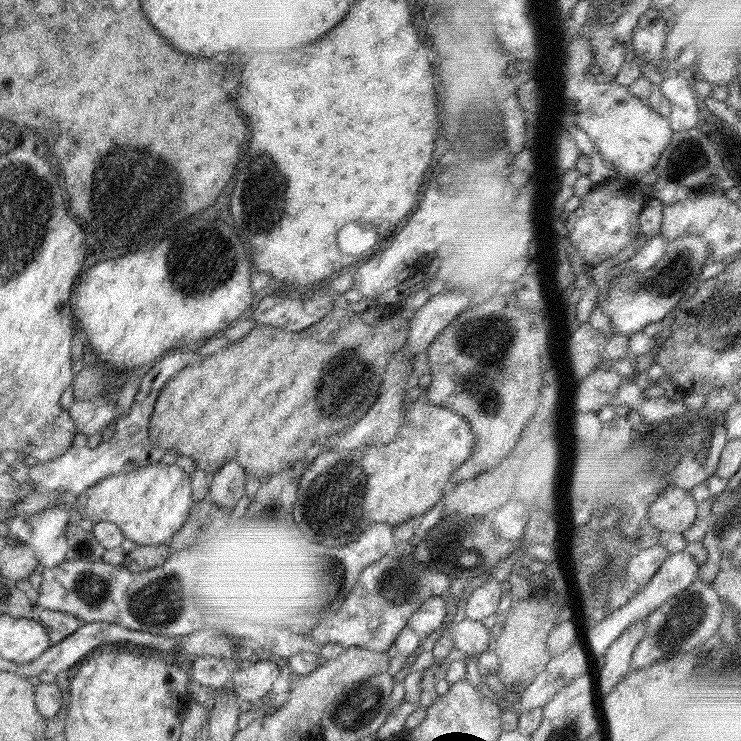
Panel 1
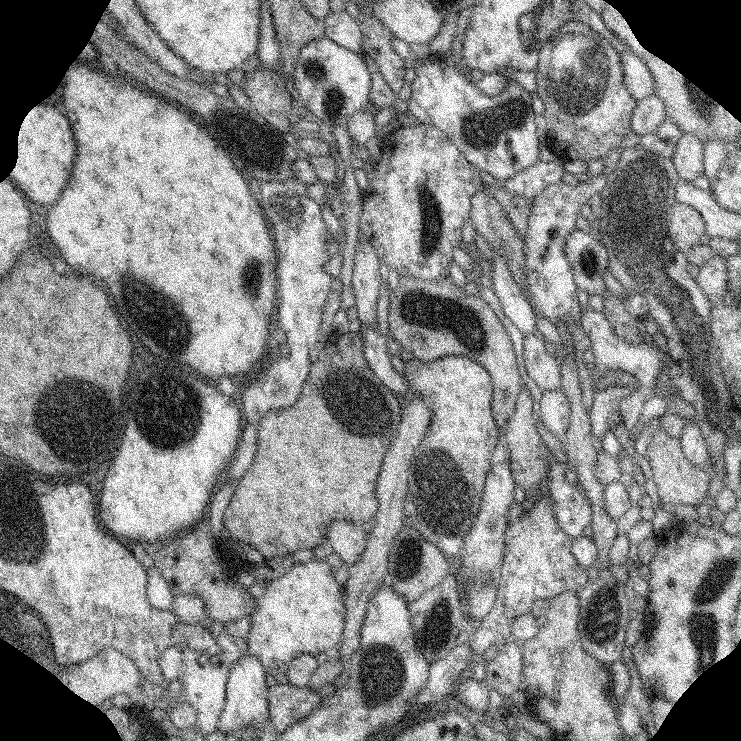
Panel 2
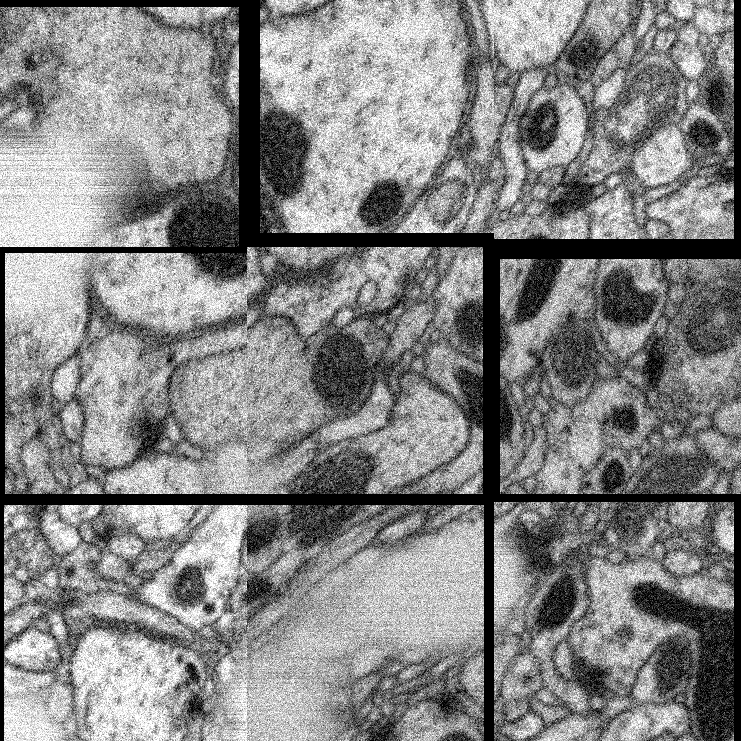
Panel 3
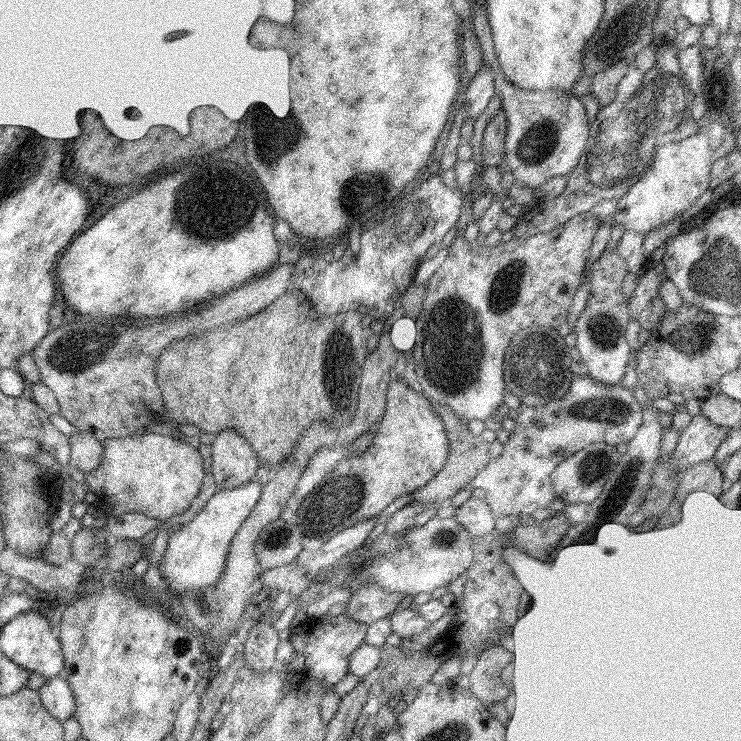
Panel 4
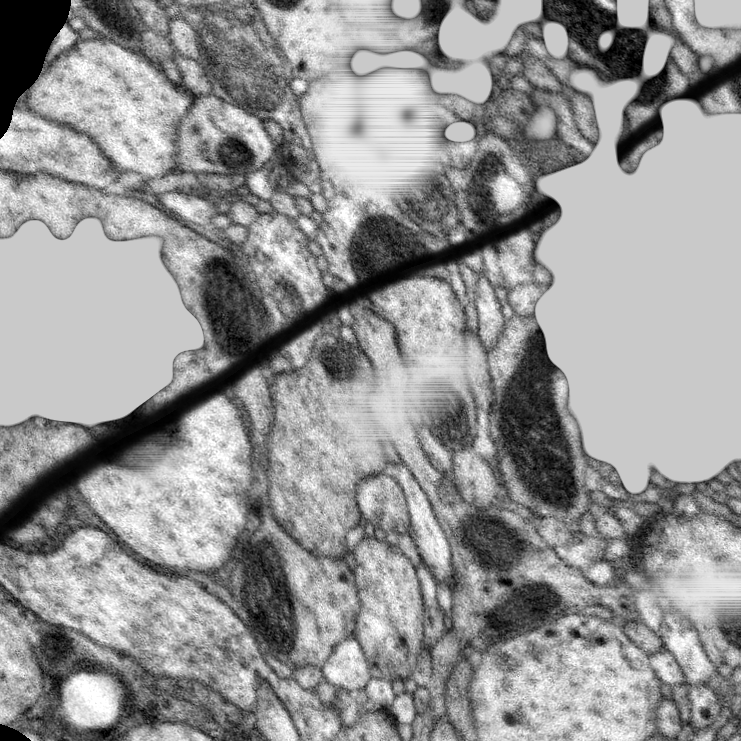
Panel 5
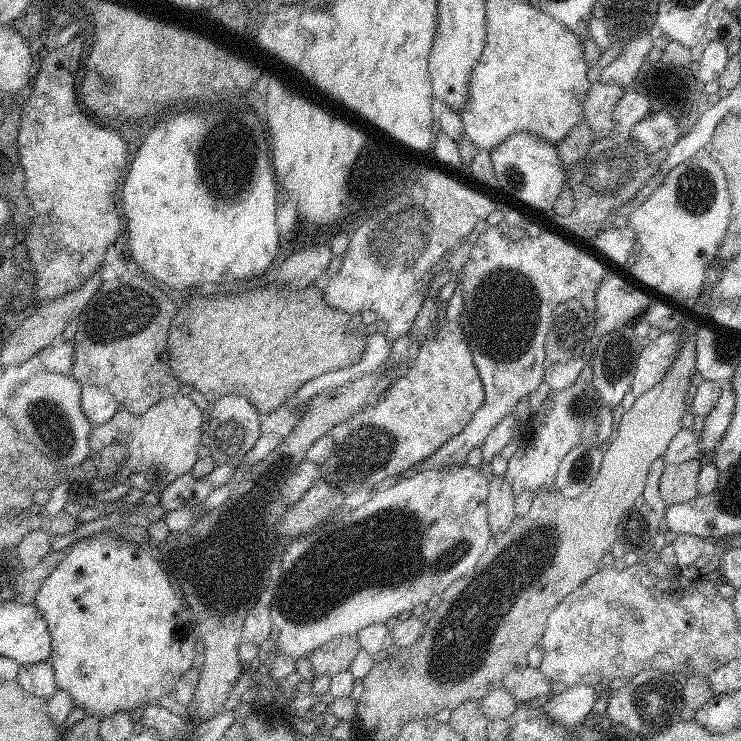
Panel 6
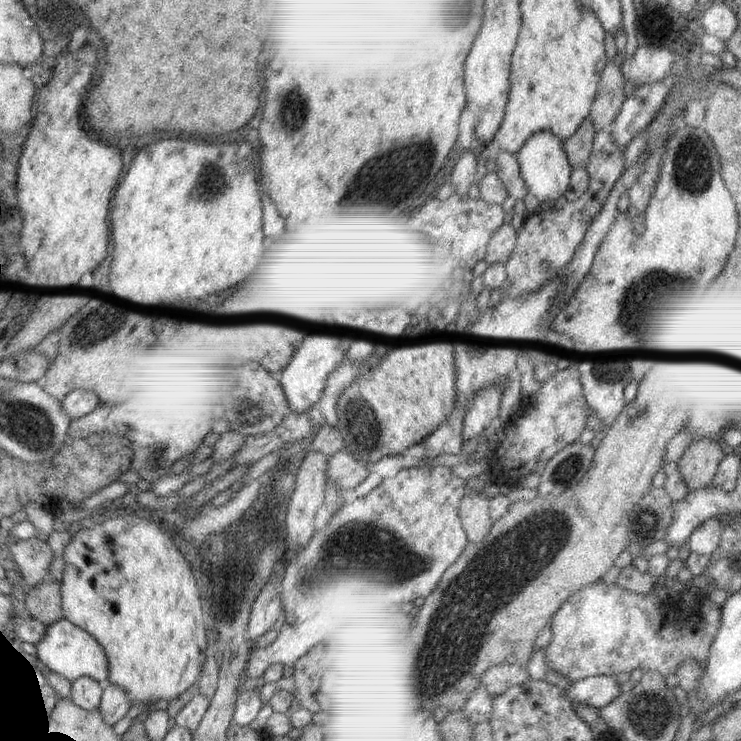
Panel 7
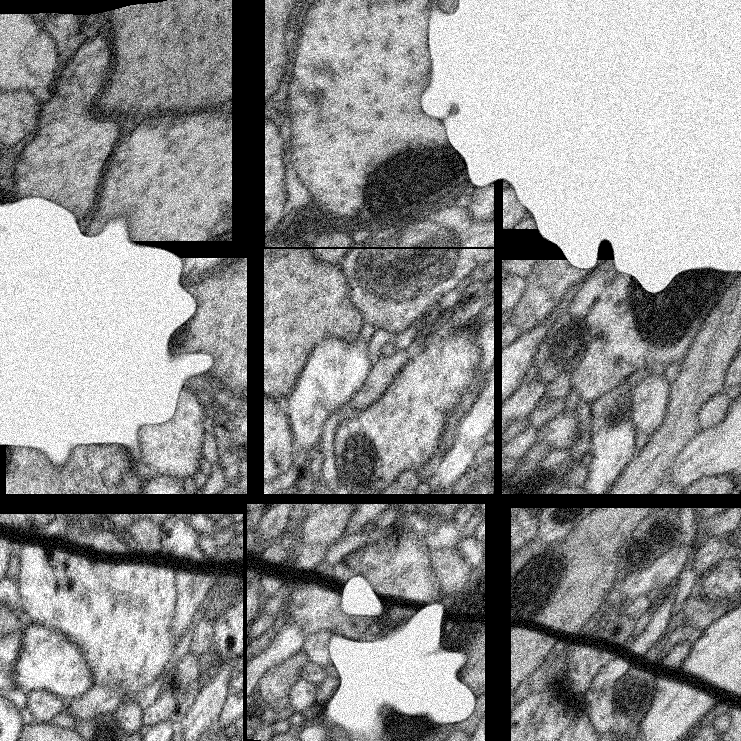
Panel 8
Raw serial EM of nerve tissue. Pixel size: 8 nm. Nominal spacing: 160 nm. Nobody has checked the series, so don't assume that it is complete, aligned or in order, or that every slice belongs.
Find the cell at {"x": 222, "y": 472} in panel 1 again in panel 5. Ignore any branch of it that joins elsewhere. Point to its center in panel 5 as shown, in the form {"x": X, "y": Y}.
{"x": 383, "y": 503}

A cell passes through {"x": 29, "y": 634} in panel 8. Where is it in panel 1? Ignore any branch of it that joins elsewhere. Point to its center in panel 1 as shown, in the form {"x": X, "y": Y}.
{"x": 19, "y": 640}

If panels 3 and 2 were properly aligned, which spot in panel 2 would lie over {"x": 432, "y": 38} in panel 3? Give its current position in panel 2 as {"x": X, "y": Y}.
{"x": 164, "y": 127}

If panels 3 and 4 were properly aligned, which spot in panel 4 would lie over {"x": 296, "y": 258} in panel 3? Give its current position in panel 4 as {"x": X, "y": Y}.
{"x": 304, "y": 238}

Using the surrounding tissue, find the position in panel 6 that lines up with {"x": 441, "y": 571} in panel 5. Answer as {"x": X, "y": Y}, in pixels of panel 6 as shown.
{"x": 196, "y": 505}

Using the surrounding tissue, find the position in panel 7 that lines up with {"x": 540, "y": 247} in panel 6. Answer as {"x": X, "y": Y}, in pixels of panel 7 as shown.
{"x": 523, "y": 287}

